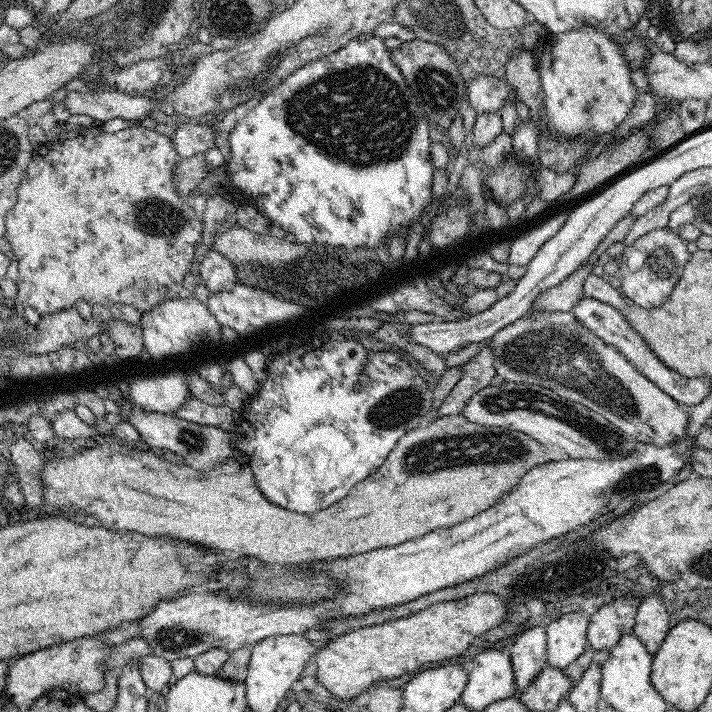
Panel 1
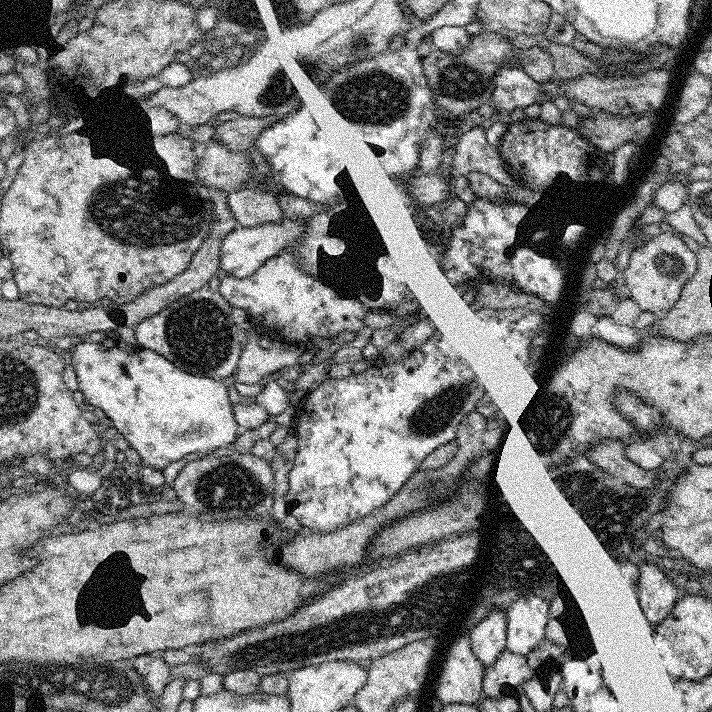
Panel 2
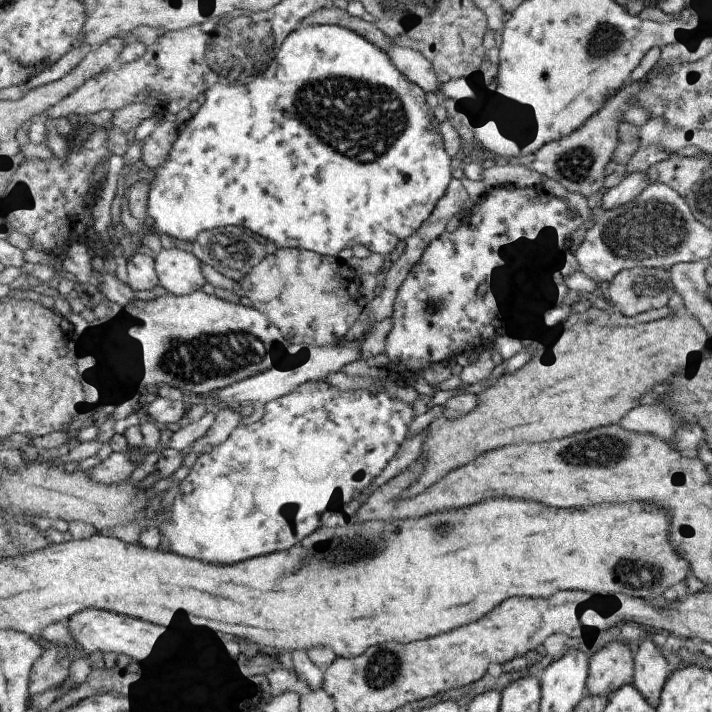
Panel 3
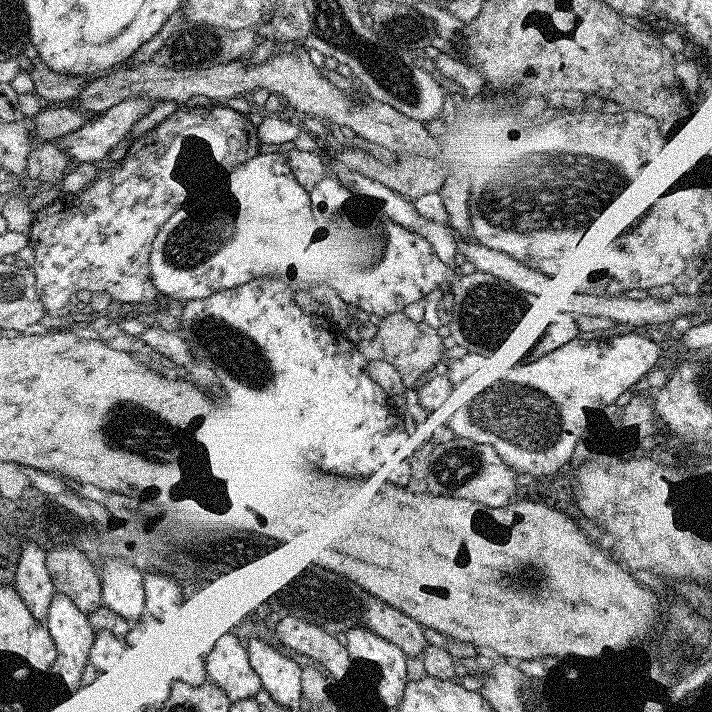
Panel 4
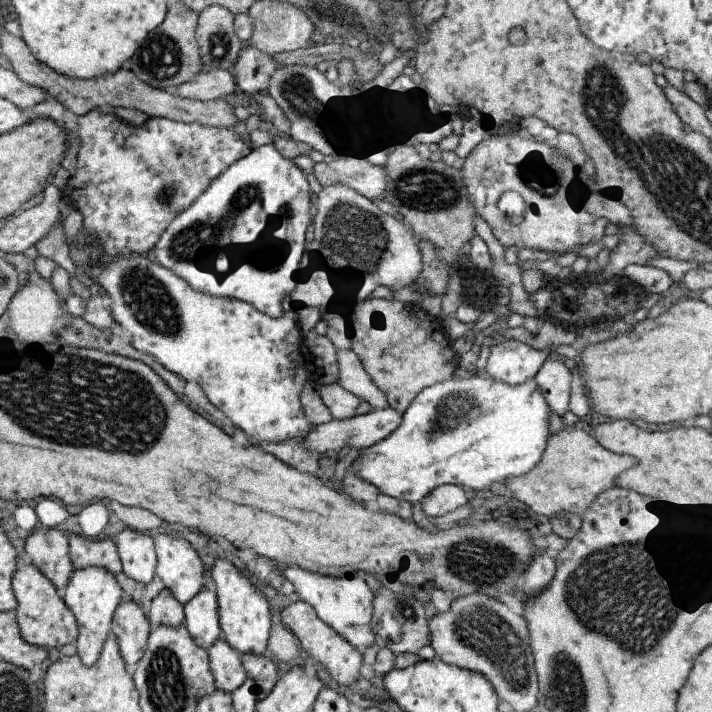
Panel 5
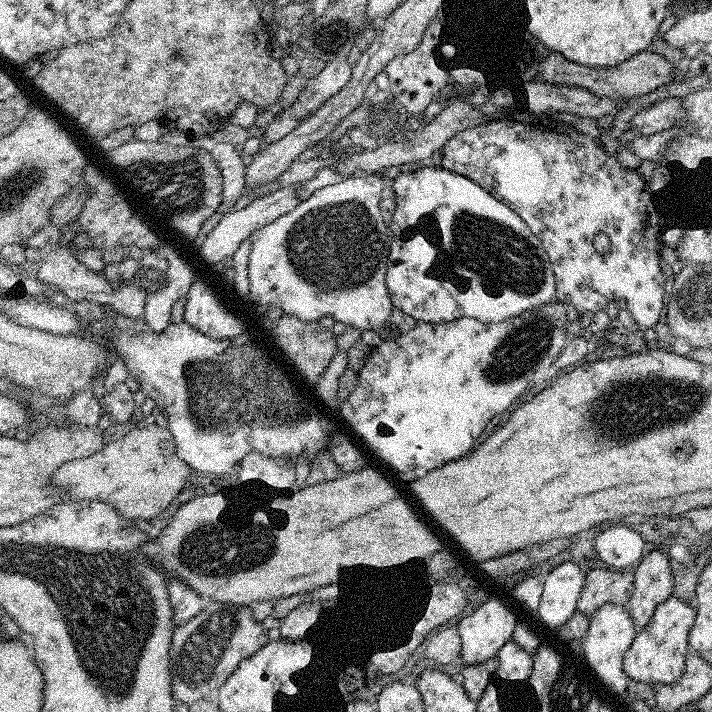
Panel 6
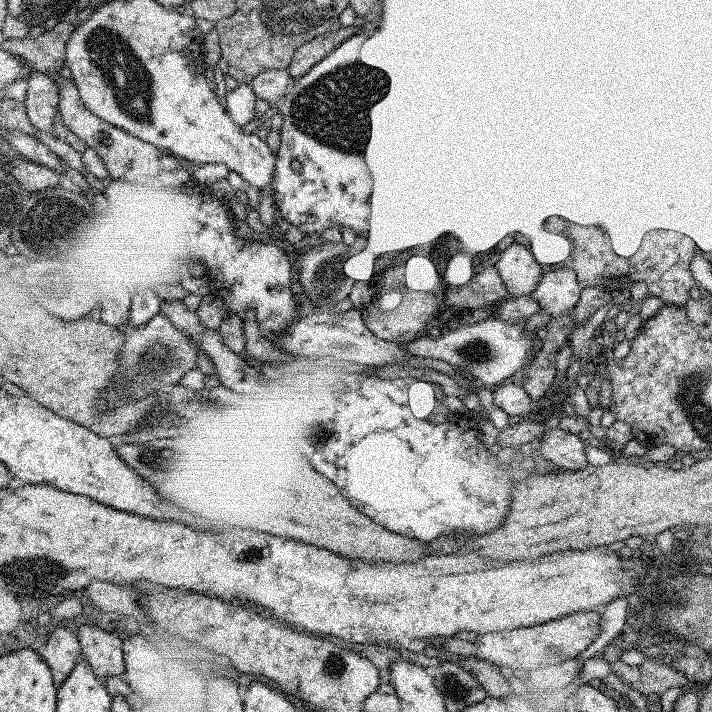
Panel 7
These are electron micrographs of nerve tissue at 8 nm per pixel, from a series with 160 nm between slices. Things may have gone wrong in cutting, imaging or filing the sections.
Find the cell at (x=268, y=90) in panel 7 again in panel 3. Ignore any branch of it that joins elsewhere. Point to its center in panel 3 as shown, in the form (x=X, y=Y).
(x=416, y=69)

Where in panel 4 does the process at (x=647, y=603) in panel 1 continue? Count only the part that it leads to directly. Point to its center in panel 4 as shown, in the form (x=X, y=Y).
(x=34, y=585)

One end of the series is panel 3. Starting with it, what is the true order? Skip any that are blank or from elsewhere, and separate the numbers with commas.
3, 7, 1, 2, 4, 6, 5

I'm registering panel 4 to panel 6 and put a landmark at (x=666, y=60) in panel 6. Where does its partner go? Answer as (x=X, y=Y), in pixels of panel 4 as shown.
(x=19, y=88)

